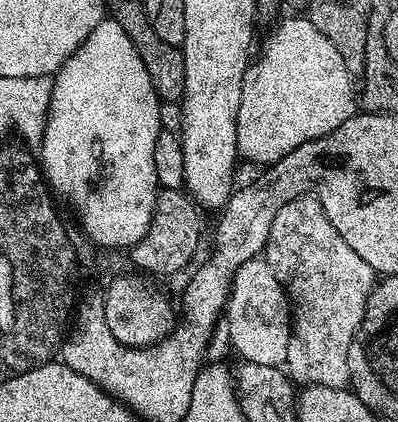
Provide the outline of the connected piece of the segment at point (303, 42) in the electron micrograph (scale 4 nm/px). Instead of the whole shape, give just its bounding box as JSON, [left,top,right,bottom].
[237,16,355,167]

